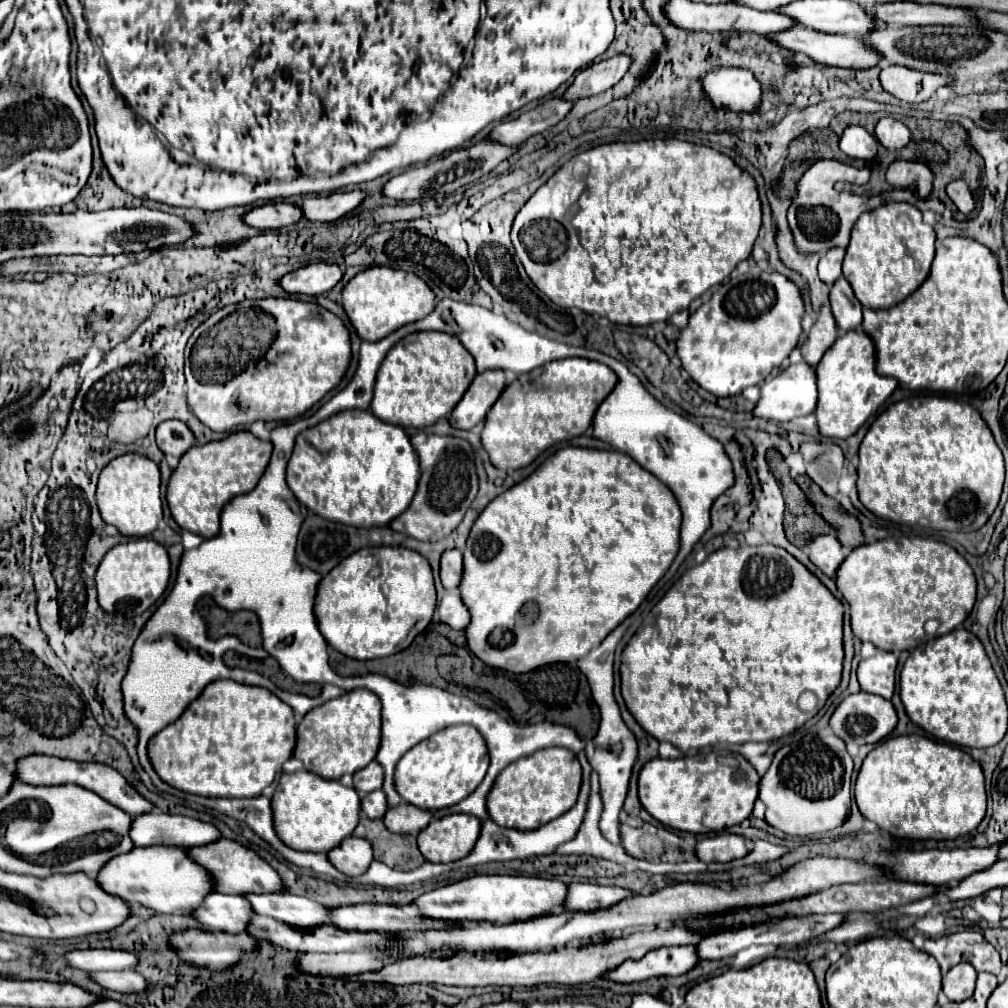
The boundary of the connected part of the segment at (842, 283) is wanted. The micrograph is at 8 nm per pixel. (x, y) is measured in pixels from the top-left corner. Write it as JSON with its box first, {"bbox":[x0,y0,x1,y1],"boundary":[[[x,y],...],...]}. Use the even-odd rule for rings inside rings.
{"bbox":[831,277,861,331],"boundary":[[[841,277],[833,289],[831,289],[831,311],[837,323],[839,331],[851,331],[861,327],[861,303],[857,301],[851,285],[845,281],[845,277]]]}

